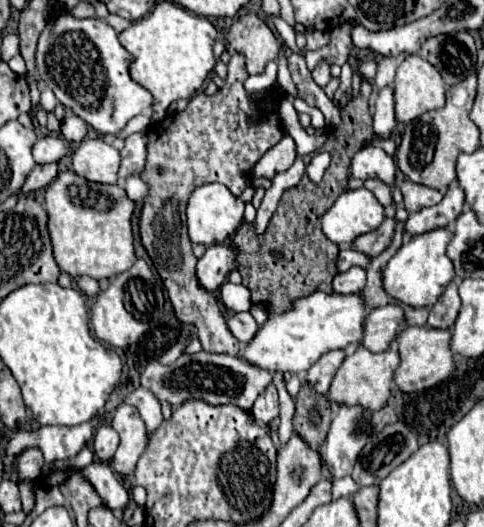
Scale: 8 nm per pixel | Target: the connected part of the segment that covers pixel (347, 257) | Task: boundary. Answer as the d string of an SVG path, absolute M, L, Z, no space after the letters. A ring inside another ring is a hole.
M342 246L342 248L340 248L340 254L338 254L338 264L336 264L336 268L338 268L338 272L346 272L346 270L350 270L352 266L362 266L362 268L364 268L368 262L370 262L368 256L360 254L360 252L356 252L356 250L348 248L348 246Z

